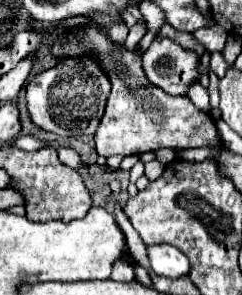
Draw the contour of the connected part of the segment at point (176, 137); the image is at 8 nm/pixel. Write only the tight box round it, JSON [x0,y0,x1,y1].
[52,25,224,157]

